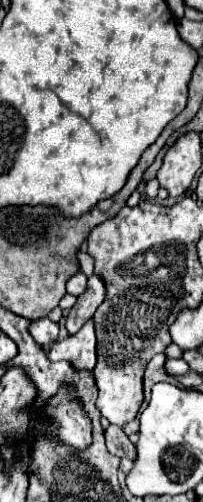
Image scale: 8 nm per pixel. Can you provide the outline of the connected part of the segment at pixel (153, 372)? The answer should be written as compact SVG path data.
M158 353L146 367L146 373L144 373L144 395L146 399L150 397L150 389L154 383L168 382L174 385L178 384L177 381L166 374L164 371L164 363L166 363L166 355L164 353Z

